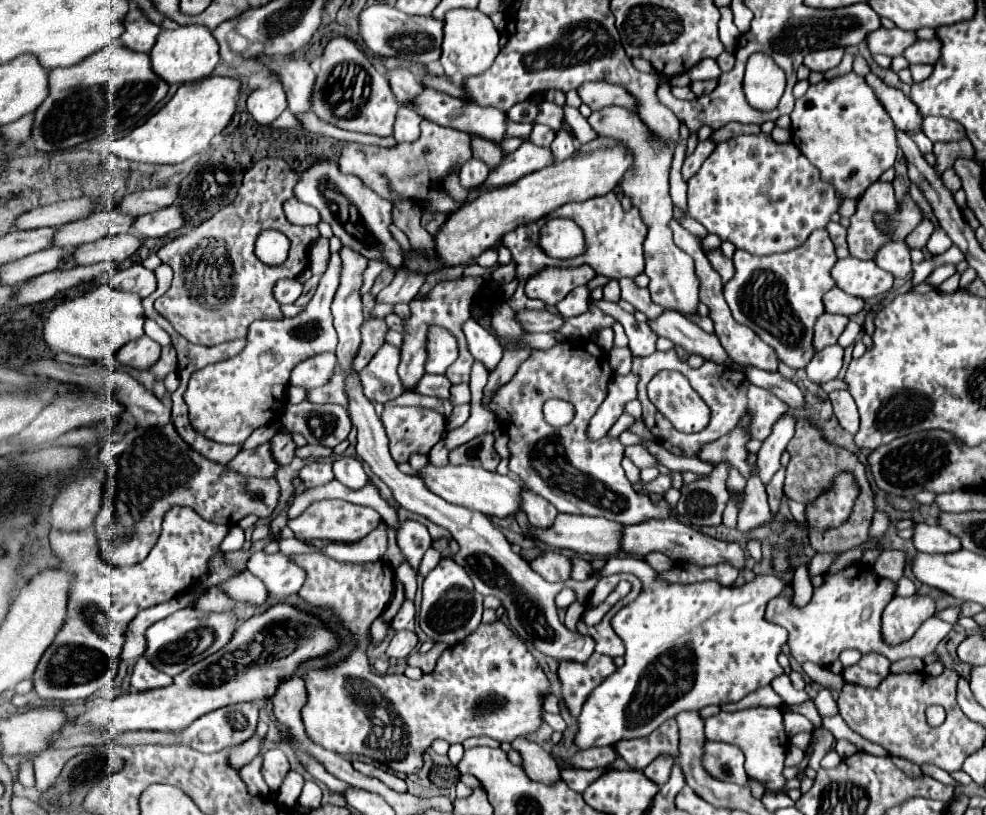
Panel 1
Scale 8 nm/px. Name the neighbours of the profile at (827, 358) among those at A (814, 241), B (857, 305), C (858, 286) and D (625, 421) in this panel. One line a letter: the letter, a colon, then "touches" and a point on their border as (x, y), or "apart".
A: touches (810, 360)
B: apart
C: apart
D: apart

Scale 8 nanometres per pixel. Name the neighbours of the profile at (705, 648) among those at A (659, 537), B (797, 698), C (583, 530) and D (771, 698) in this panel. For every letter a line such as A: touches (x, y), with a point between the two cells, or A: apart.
A: touches (631, 555)
B: touches (775, 677)
C: touches (614, 555)
D: touches (745, 695)

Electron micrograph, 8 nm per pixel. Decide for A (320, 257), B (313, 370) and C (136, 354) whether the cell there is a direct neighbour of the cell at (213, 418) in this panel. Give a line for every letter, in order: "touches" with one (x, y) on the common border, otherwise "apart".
A: touches (327, 263)
B: touches (305, 359)
C: apart

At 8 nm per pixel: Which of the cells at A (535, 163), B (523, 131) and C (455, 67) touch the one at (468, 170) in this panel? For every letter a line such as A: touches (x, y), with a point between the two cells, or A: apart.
A: touches (484, 180)
B: apart
C: apart

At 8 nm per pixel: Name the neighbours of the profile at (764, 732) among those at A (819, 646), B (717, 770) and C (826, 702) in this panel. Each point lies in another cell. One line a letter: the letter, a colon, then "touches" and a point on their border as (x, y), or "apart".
A: apart
B: touches (735, 746)
C: apart

